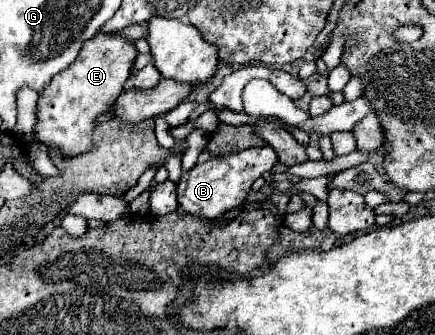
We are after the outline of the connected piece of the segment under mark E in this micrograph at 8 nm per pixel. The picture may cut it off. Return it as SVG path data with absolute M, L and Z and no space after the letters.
M113 33L89 39L81 47L77 59L67 69L57 73L39 93L33 125L37 141L53 145L65 159L87 153L93 147L91 141L97 117L107 113L113 107L115 99L121 95L123 83L131 75L135 55L137 51L131 39L123 39Z

